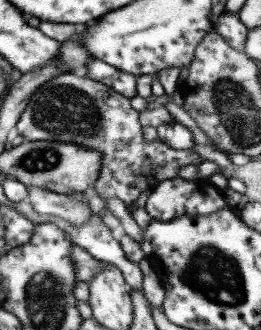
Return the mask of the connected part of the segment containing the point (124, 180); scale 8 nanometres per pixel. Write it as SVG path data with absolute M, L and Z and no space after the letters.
M74 72L54 78L34 94L22 120L18 122L16 134L28 142L74 142L102 152L104 162L94 192L102 200L112 196L122 198L128 206L132 206L142 192L154 190L164 180L178 178L184 166L202 164L196 150L176 150L160 138L146 142L142 126L140 112L132 108L132 100L128 96L116 92L100 80L88 78L84 72Z

